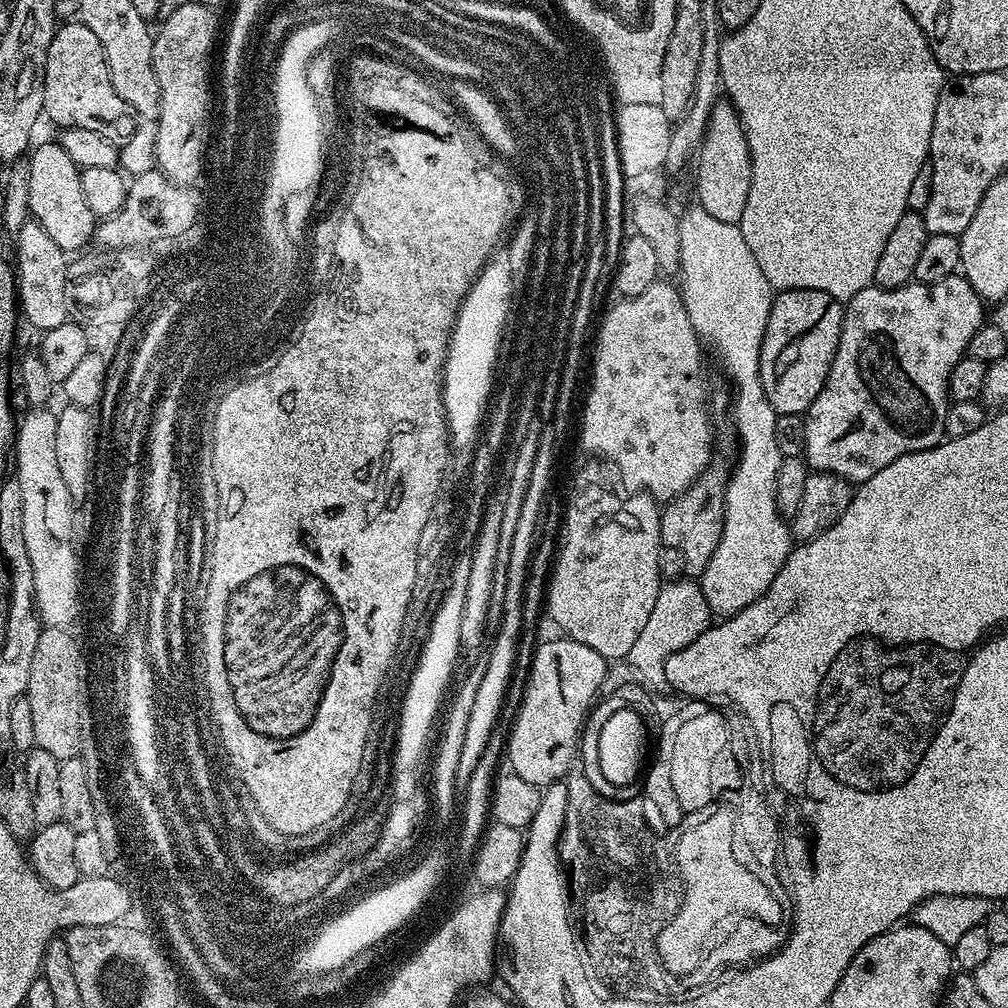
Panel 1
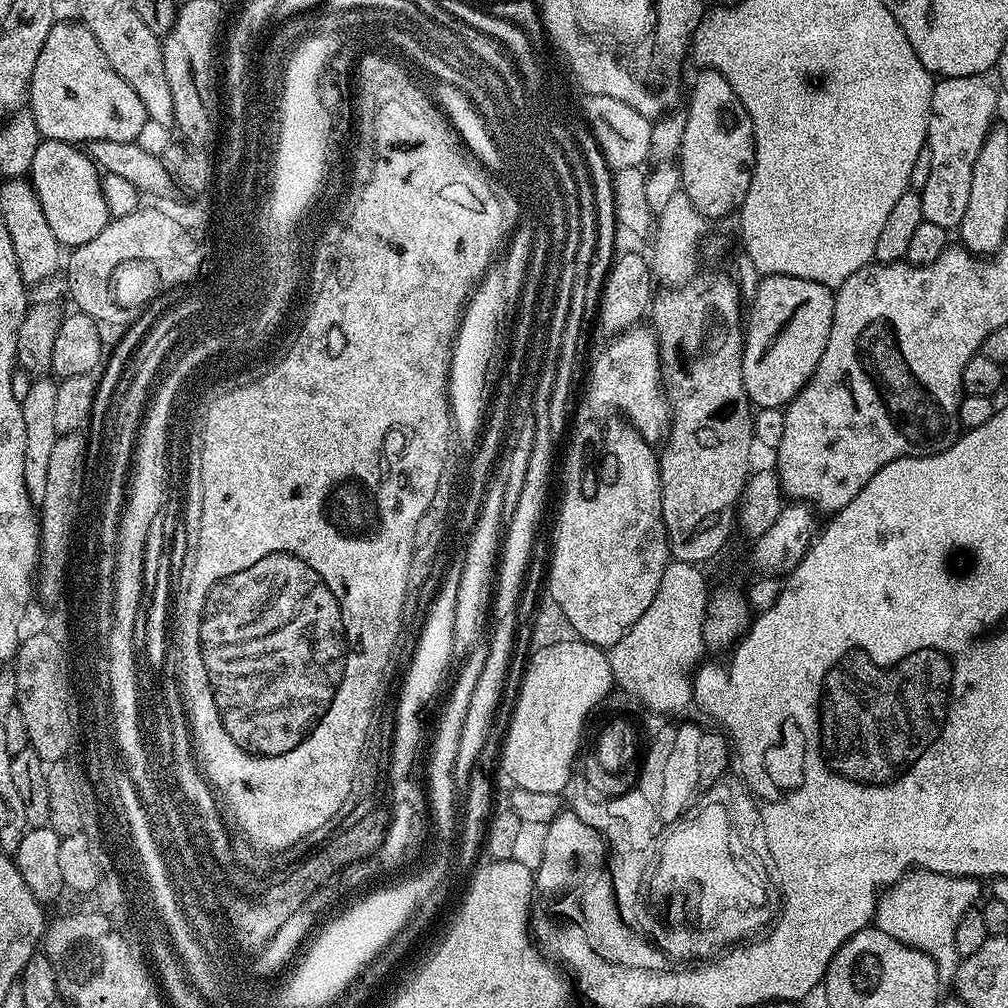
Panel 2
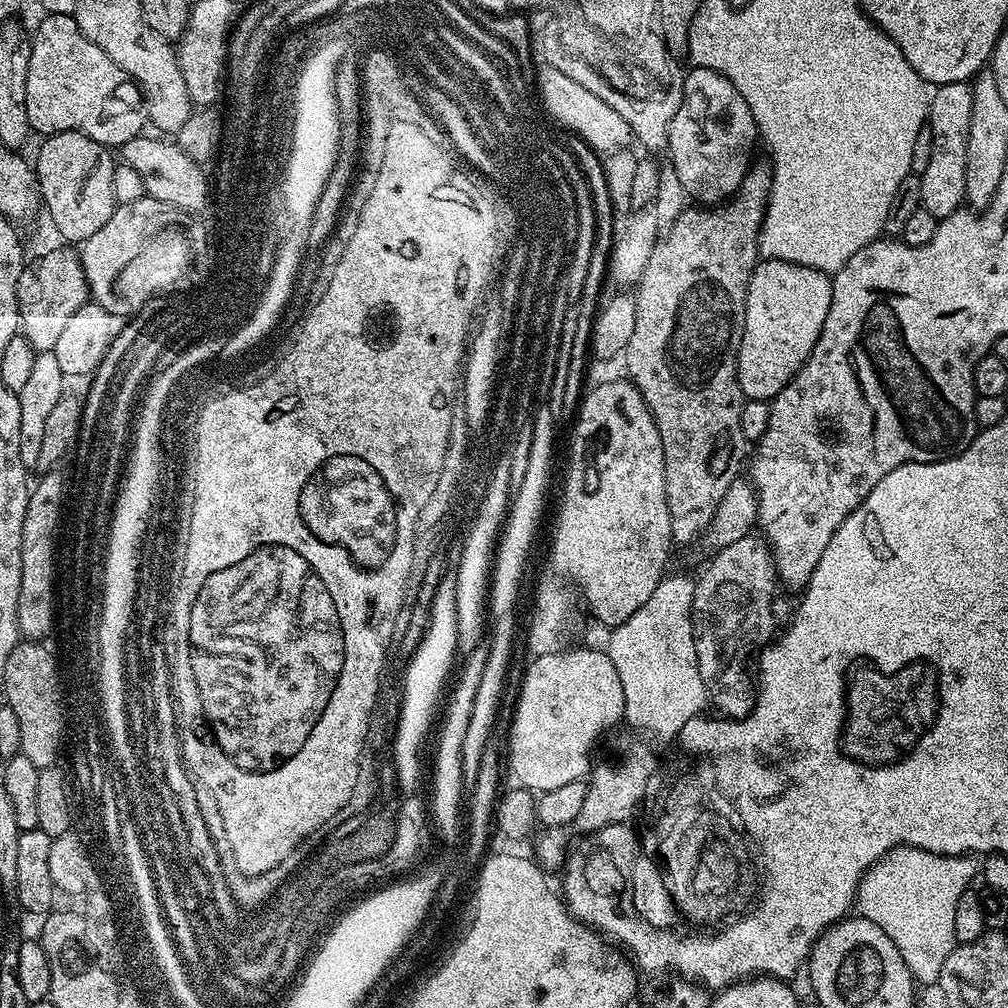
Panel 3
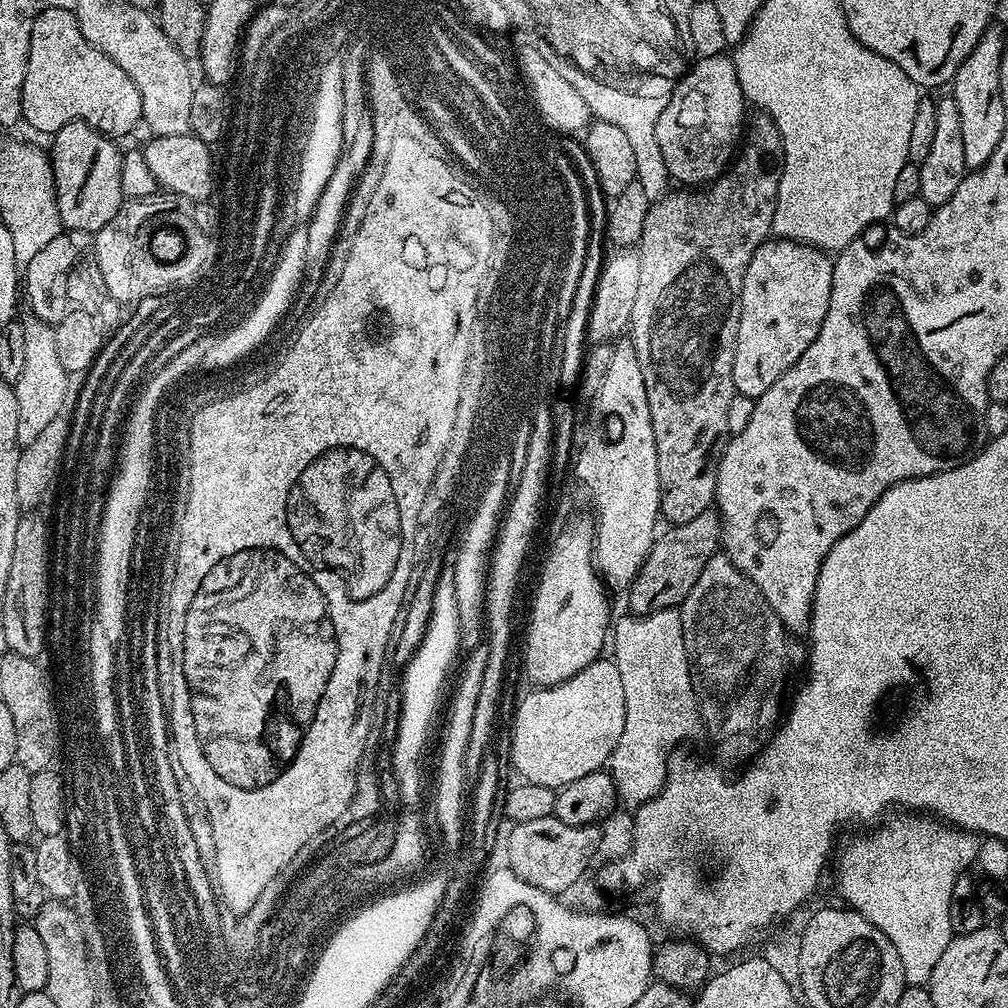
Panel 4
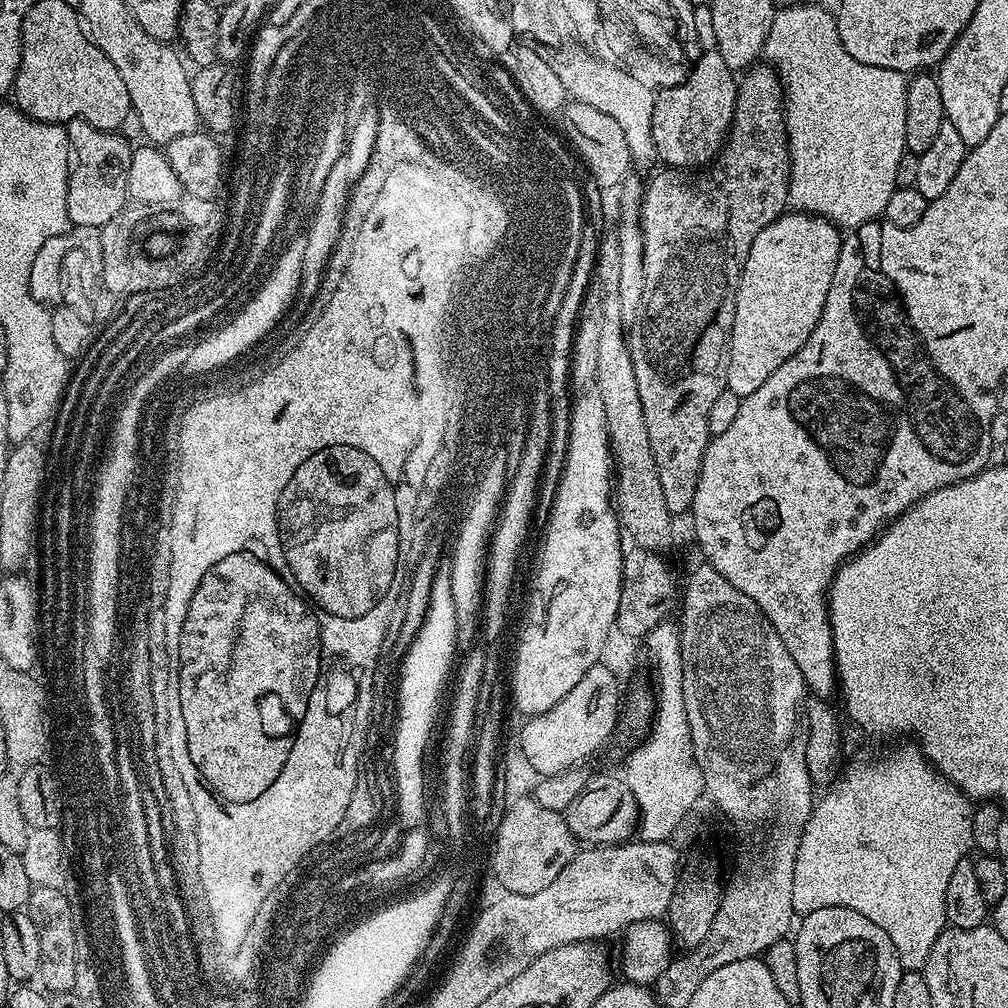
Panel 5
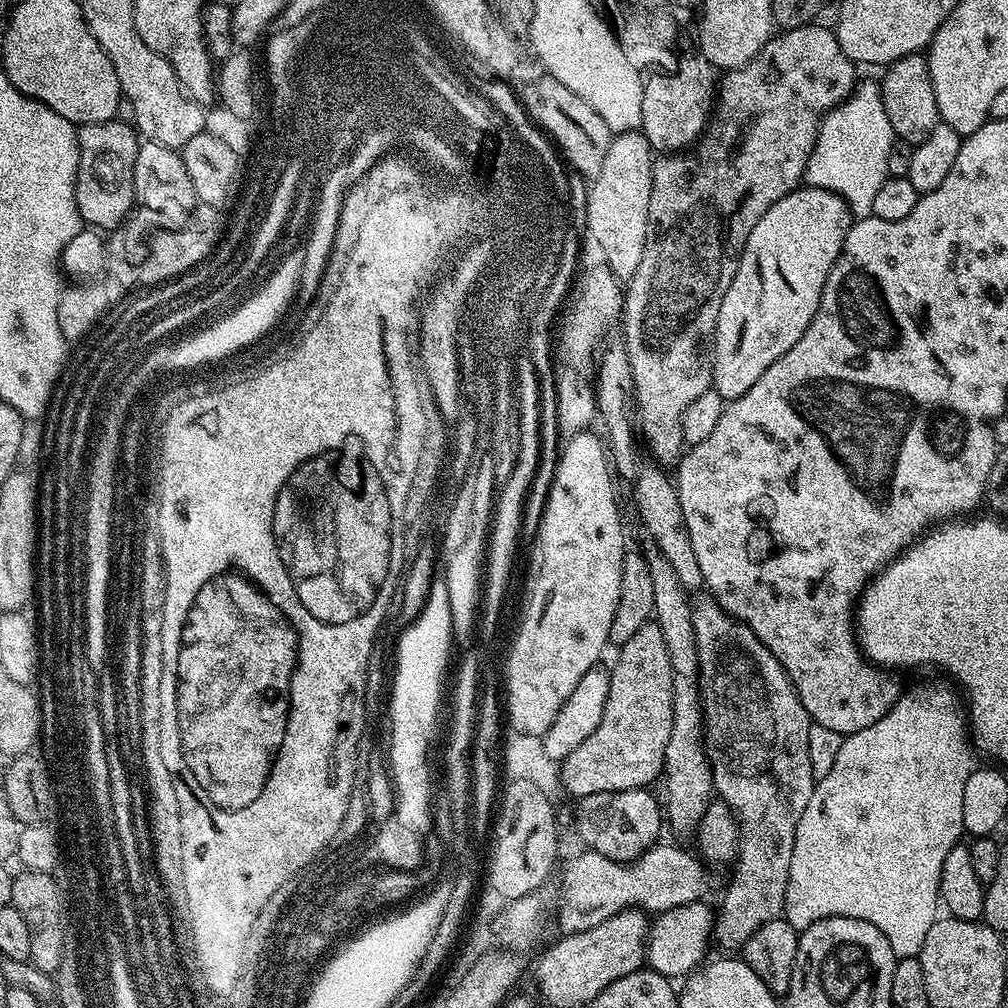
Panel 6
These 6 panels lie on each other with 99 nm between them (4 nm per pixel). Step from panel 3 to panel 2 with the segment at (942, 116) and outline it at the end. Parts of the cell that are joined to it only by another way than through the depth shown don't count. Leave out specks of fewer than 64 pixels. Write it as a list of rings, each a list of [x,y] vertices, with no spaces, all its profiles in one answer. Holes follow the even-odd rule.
[[[946,76],[932,86],[928,143],[930,178],[920,192],[925,220],[949,230],[959,229],[970,198],[970,174],[978,162],[978,150],[994,127],[997,89],[984,76]]]

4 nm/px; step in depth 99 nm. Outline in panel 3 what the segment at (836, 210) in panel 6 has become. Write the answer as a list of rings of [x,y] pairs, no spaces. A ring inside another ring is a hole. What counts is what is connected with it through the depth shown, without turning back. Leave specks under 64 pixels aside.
[[[761,259],[757,263],[748,283],[746,318],[738,350],[738,382],[747,399],[770,402],[792,381],[794,374],[798,374],[798,370],[810,358],[822,334],[826,314],[830,314],[831,297],[832,281],[827,272],[819,272],[810,266],[798,266],[794,262],[781,260]]]

